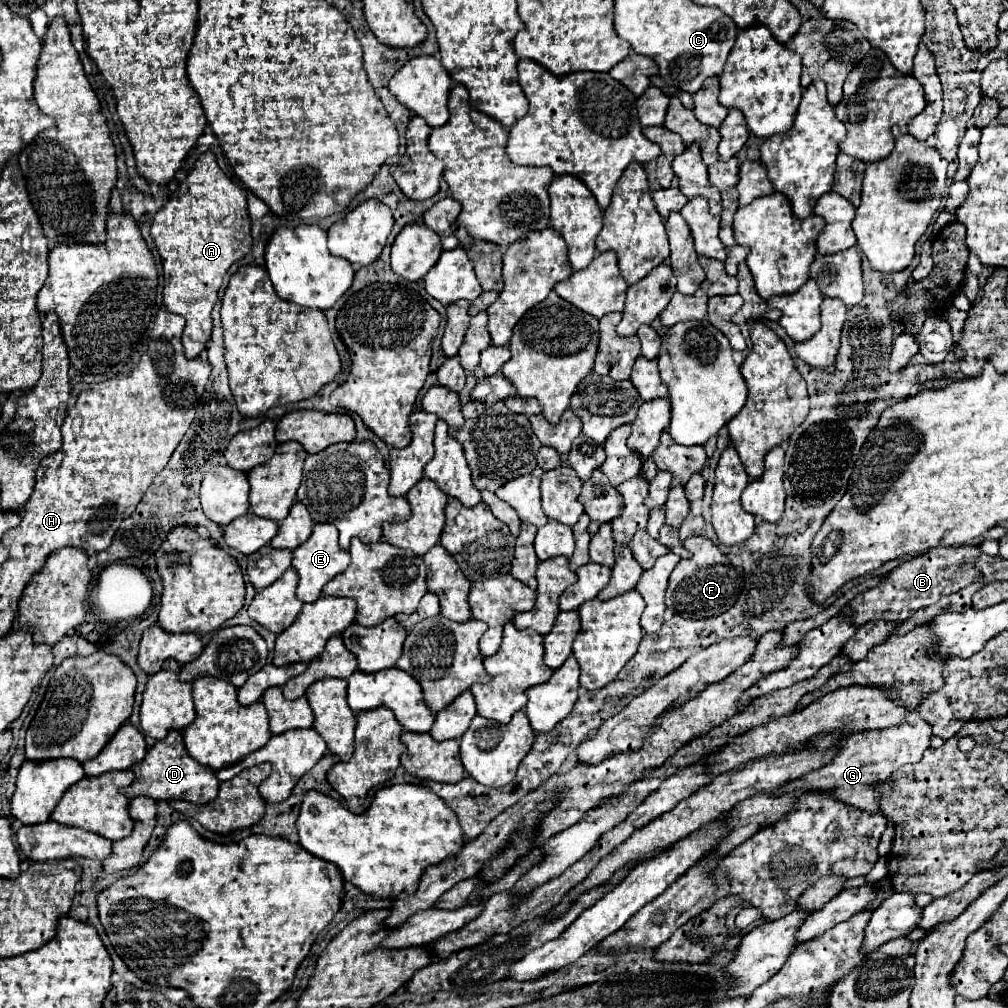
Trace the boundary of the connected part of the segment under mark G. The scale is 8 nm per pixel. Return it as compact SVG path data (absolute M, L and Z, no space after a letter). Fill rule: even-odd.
M909 713L897 727L887 729L873 729L873 731L861 731L855 735L849 735L847 739L841 739L839 753L817 771L811 771L809 775L803 775L801 779L789 781L773 795L787 795L793 791L829 791L837 801L843 801L845 805L851 805L855 809L867 811L871 815L881 813L879 791L873 787L875 783L883 783L897 767L907 763L917 763L923 757L923 751L931 745L931 725L919 717L917 713Z

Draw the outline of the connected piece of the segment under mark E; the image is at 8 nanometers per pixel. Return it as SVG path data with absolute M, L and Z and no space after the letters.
M317 523L313 527L311 537L307 539L305 545L297 547L293 551L293 569L297 569L299 573L299 587L297 587L297 597L303 603L313 603L321 597L321 589L327 581L331 581L335 575L339 575L341 571L345 571L349 565L349 553L343 551L337 543L337 527L333 525L323 525Z

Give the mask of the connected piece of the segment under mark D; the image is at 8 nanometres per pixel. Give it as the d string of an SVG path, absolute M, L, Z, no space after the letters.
M169 731L169 735L161 741L157 741L147 751L145 759L131 769L135 773L135 781L129 787L121 789L121 793L127 799L137 797L137 795L145 795L145 797L151 797L155 801L183 799L183 801L191 801L191 803L197 803L197 805L205 805L205 803L211 803L217 797L219 781L215 777L215 771L211 771L209 767L203 767L201 763L197 763L185 751L183 735L179 731Z

